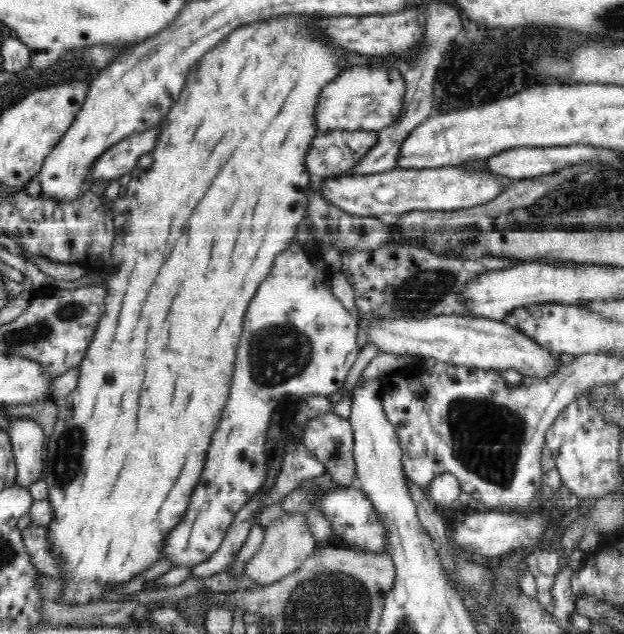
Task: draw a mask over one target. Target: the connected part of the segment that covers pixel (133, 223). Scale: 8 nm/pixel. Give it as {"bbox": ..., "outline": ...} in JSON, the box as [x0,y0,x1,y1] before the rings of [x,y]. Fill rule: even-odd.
{"bbox":[42,16,350,608],"outline":[[[289,16],[265,21],[265,26],[241,26],[241,30],[233,30],[229,38],[225,38],[209,50],[200,62],[189,70],[188,80],[179,100],[160,123],[159,128],[162,130],[156,148],[151,153],[141,154],[136,160],[125,195],[105,201],[106,205],[111,207],[110,212],[114,220],[112,255],[105,269],[103,282],[108,289],[105,312],[85,358],[78,366],[80,372],[75,390],[56,402],[58,415],[55,430],[47,442],[47,454],[43,457],[42,480],[47,483],[48,501],[53,511],[47,528],[46,542],[50,552],[57,554],[57,558],[61,560],[63,570],[67,574],[67,578],[61,580],[63,594],[59,598],[61,602],[65,602],[67,608],[97,605],[101,603],[103,594],[109,592],[109,584],[136,581],[142,573],[161,561],[167,549],[168,538],[188,510],[189,500],[197,482],[200,481],[207,460],[213,432],[217,430],[223,408],[227,404],[237,347],[249,302],[252,301],[261,282],[269,276],[274,258],[295,241],[298,226],[306,213],[311,196],[308,188],[313,177],[307,171],[305,158],[311,150],[312,140],[318,135],[314,121],[318,95],[323,87],[333,82],[337,75],[348,68],[346,56],[350,55],[349,51],[330,48],[330,45],[322,44],[321,40],[314,40],[314,37],[306,32],[306,27],[314,20],[314,17]]]}

